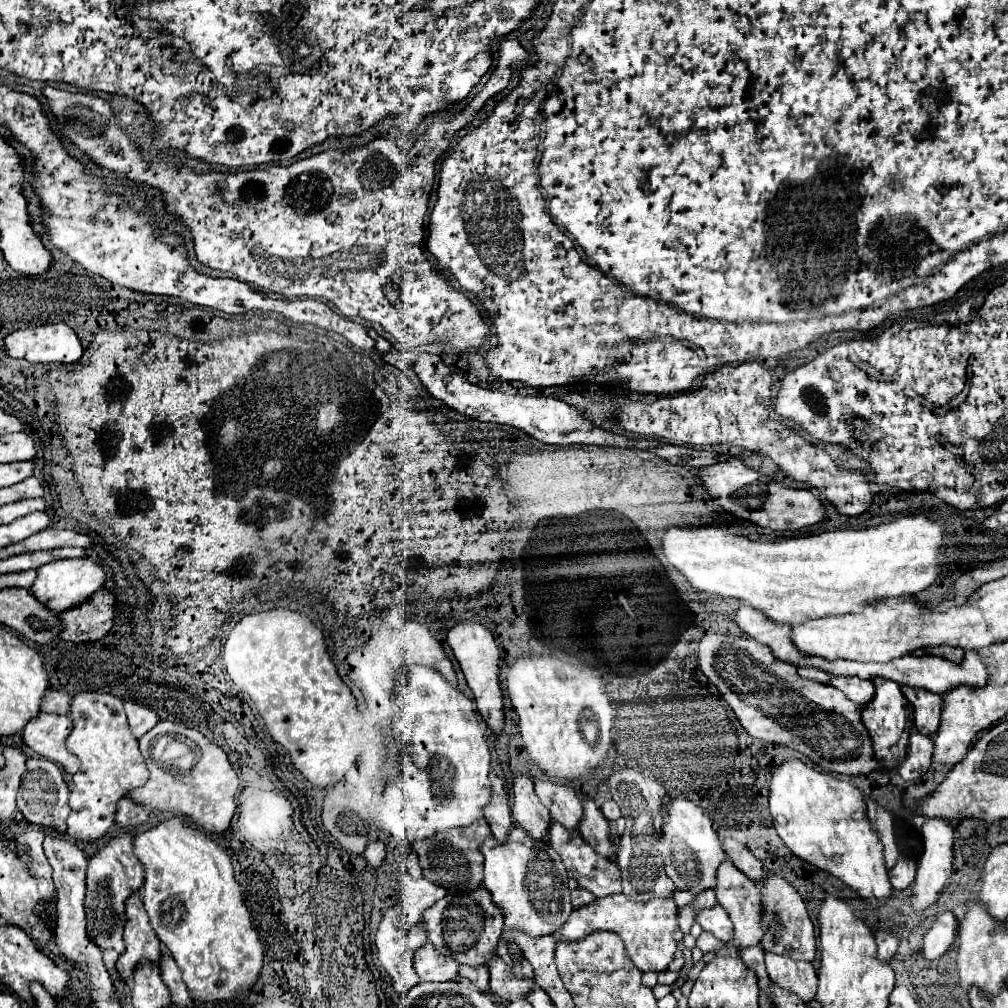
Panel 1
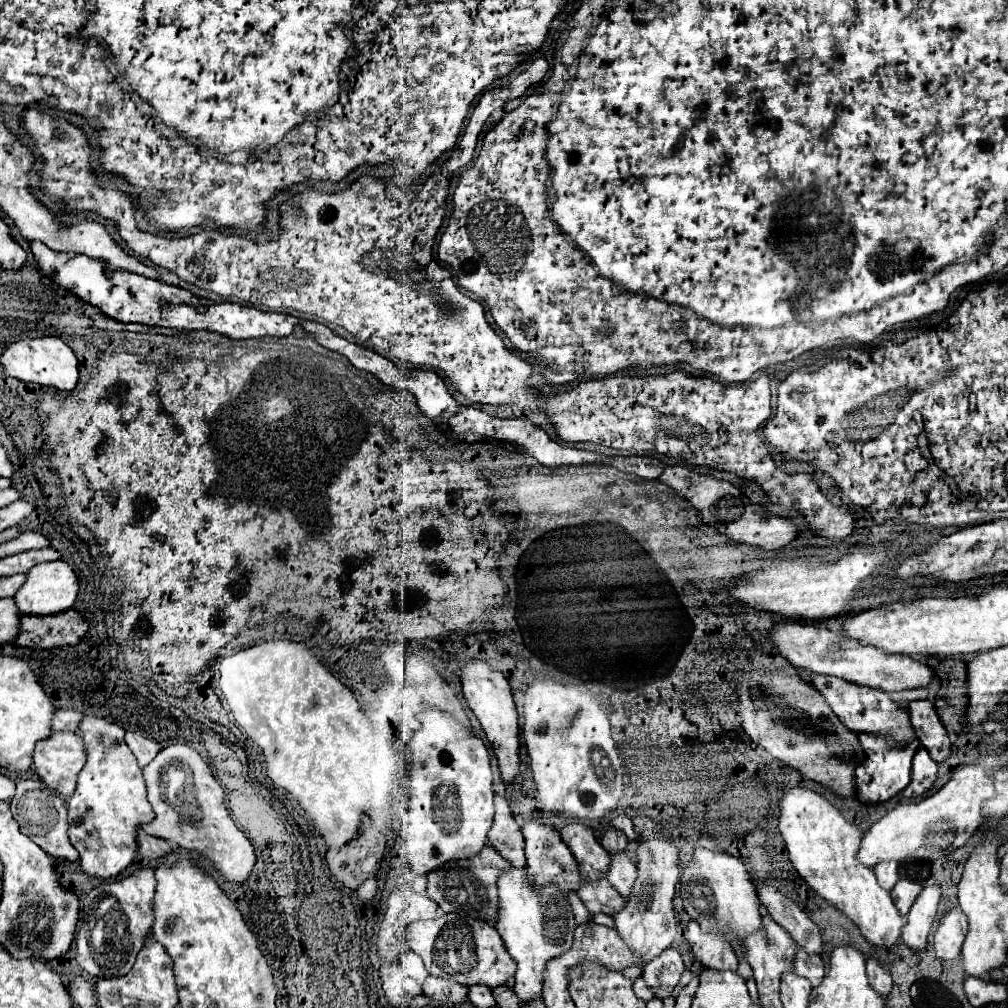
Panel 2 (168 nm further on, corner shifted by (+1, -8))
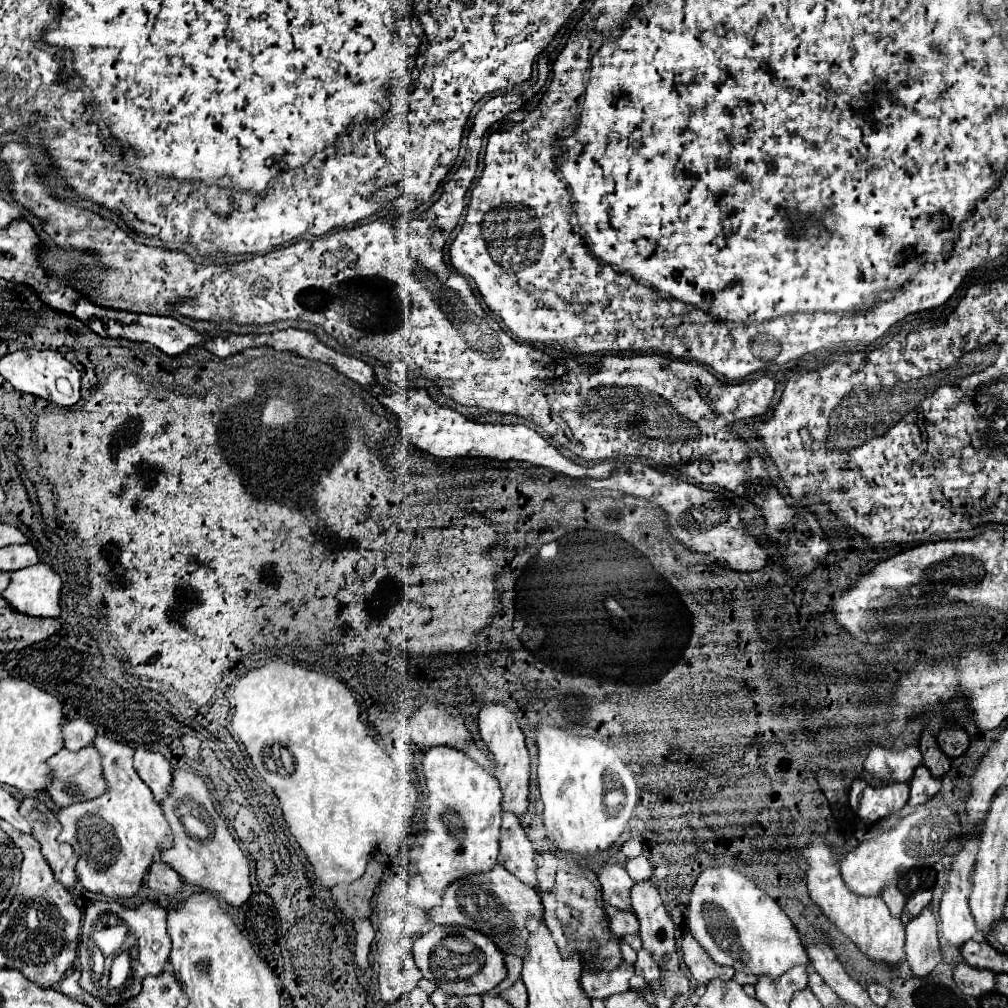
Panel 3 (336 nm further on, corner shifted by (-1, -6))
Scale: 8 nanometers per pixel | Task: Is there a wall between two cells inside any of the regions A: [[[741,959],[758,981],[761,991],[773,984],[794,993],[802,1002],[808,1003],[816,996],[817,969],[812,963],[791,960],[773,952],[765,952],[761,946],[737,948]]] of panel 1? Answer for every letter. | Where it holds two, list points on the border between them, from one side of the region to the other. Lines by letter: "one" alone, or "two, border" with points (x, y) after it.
A: two, border (766, 952), (764, 954), (764, 963), (771, 982)

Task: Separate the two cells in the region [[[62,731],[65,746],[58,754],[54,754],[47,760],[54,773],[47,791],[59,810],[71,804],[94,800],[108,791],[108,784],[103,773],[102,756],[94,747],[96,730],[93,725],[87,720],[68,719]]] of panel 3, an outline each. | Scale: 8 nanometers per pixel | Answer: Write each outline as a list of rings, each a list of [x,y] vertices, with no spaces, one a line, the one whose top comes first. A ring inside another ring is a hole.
[[[68,719],[62,727],[65,748],[77,752],[82,748],[94,745],[96,730],[87,720]]]
[[[94,745],[82,748],[77,752],[68,751],[63,747],[58,754],[51,756],[47,762],[52,773],[54,773],[47,791],[59,810],[71,806],[71,804],[94,800],[94,798],[99,798],[108,791],[108,784],[103,773],[102,756]]]

